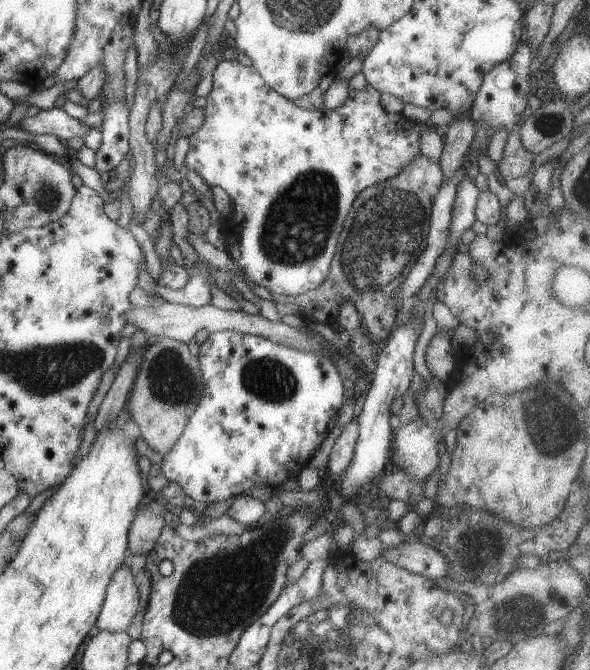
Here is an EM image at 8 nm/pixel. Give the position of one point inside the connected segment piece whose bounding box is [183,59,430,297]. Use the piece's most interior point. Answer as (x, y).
(291, 174)

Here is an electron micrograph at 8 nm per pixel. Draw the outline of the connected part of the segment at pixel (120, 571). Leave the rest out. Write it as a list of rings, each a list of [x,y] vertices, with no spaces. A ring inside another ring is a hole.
[[[122,563],[110,578],[95,626],[109,632],[125,631],[140,608],[138,604],[139,595],[134,585],[134,576]]]

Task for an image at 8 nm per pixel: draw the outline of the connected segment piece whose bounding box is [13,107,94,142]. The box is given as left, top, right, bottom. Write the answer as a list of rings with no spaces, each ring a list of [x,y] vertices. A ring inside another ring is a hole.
[[[51,107],[40,110],[31,117],[26,117],[17,122],[13,127],[19,127],[32,135],[55,135],[62,142],[71,137],[82,137],[90,128],[83,125],[80,120],[71,118],[61,108]]]

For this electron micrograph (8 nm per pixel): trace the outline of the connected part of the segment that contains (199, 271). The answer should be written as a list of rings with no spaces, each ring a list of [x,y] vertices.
[[[198,258],[197,266],[189,269],[188,283],[179,290],[156,286],[155,295],[167,303],[175,303],[190,307],[200,307],[210,302],[211,277],[207,273],[207,263],[203,258]]]

